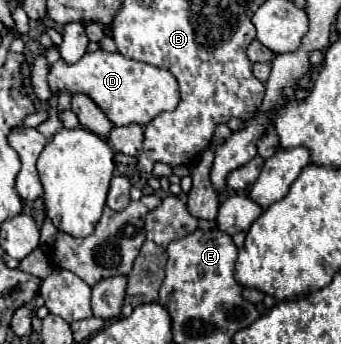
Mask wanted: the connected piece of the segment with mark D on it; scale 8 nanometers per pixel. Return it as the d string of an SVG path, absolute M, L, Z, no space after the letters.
M94 51L86 53L78 63L66 65L62 59L50 69L48 75L50 89L58 91L70 91L74 93L86 93L114 125L146 125L156 115L164 111L174 111L180 101L180 91L176 77L160 67L128 59L120 53L106 53L106 51Z

